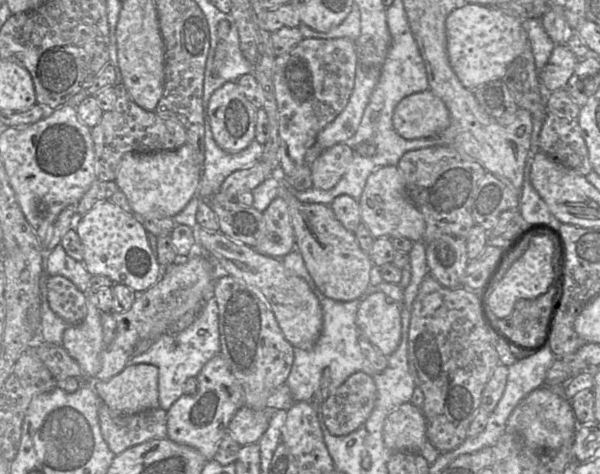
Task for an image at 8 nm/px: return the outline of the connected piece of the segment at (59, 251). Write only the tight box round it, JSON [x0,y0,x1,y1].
[43,245,91,294]

